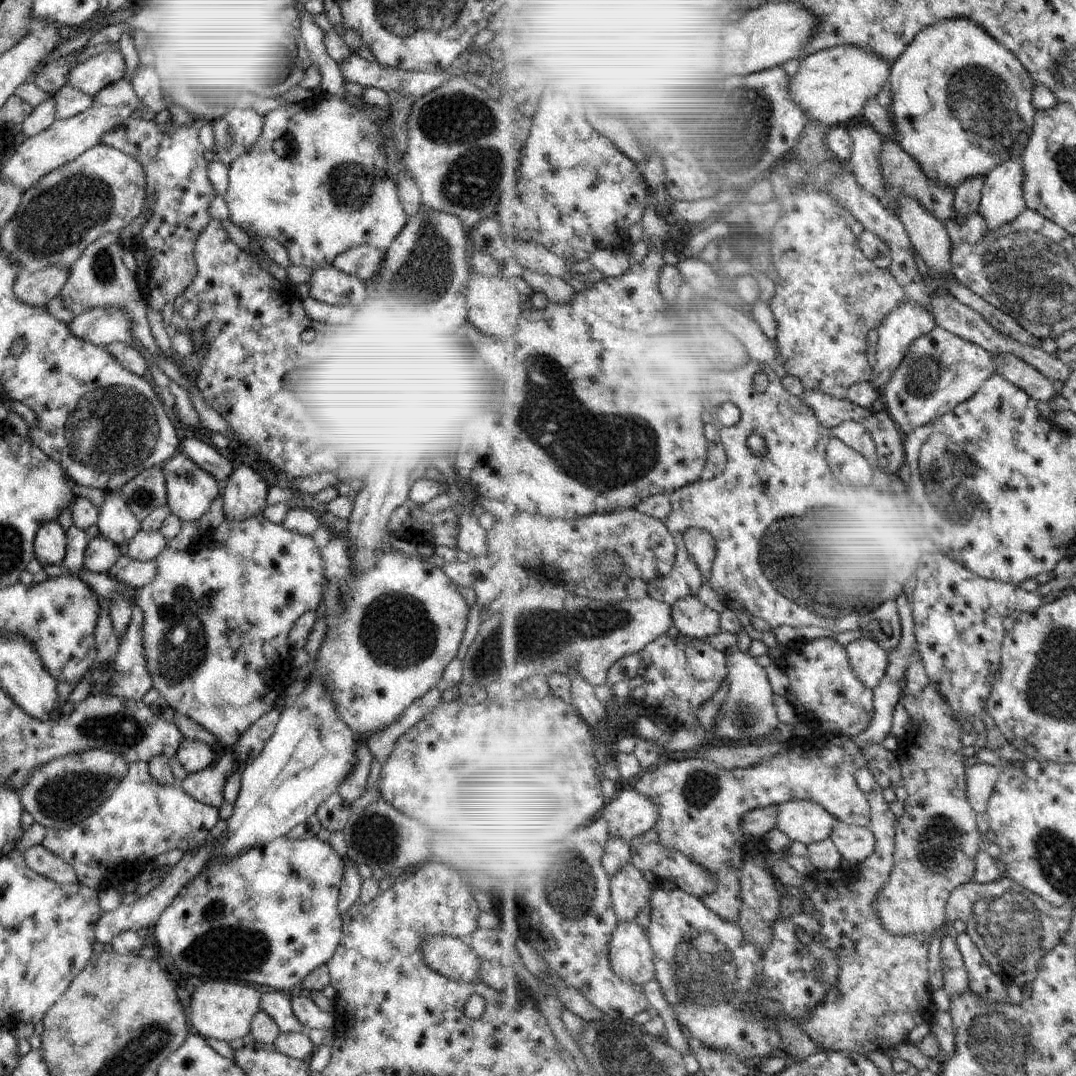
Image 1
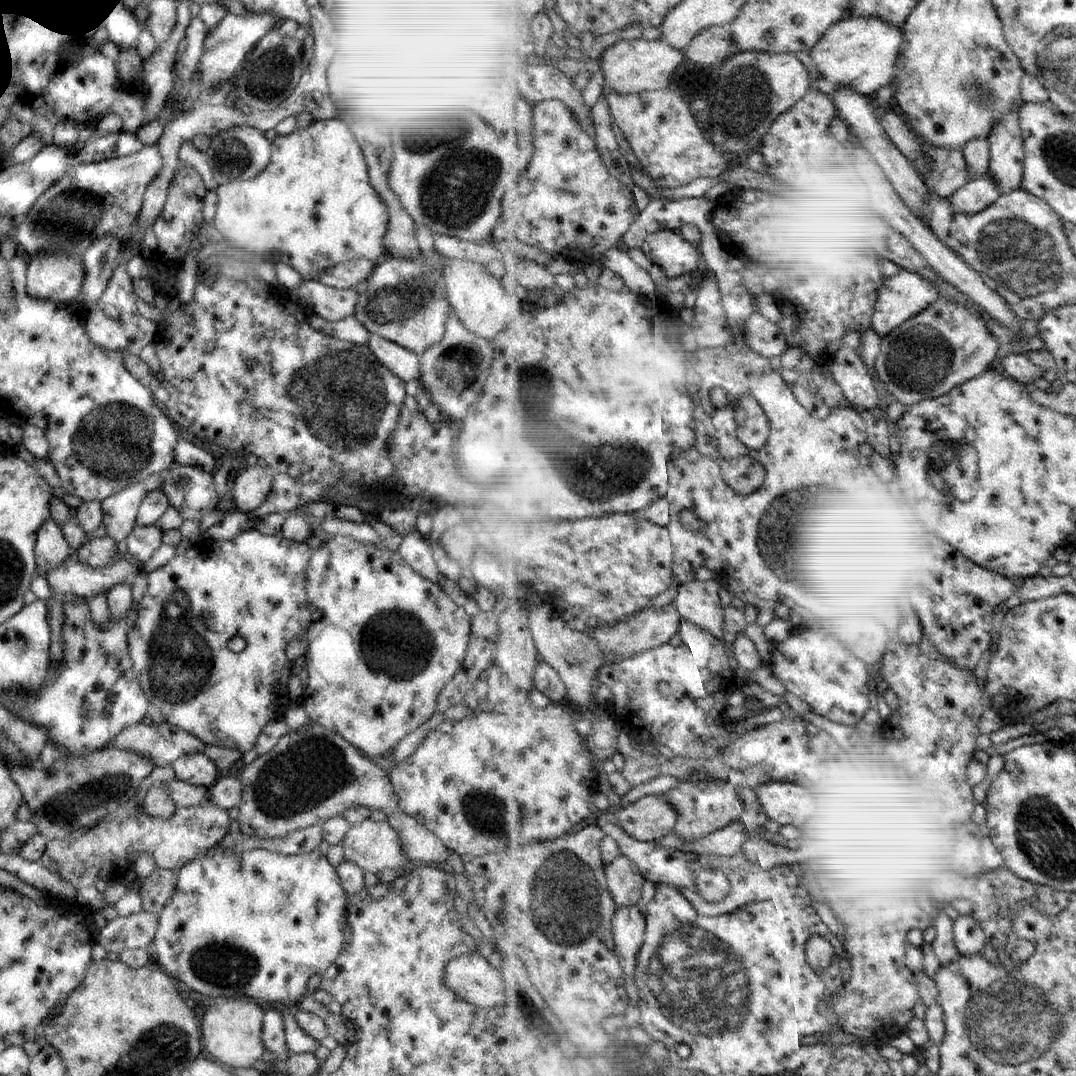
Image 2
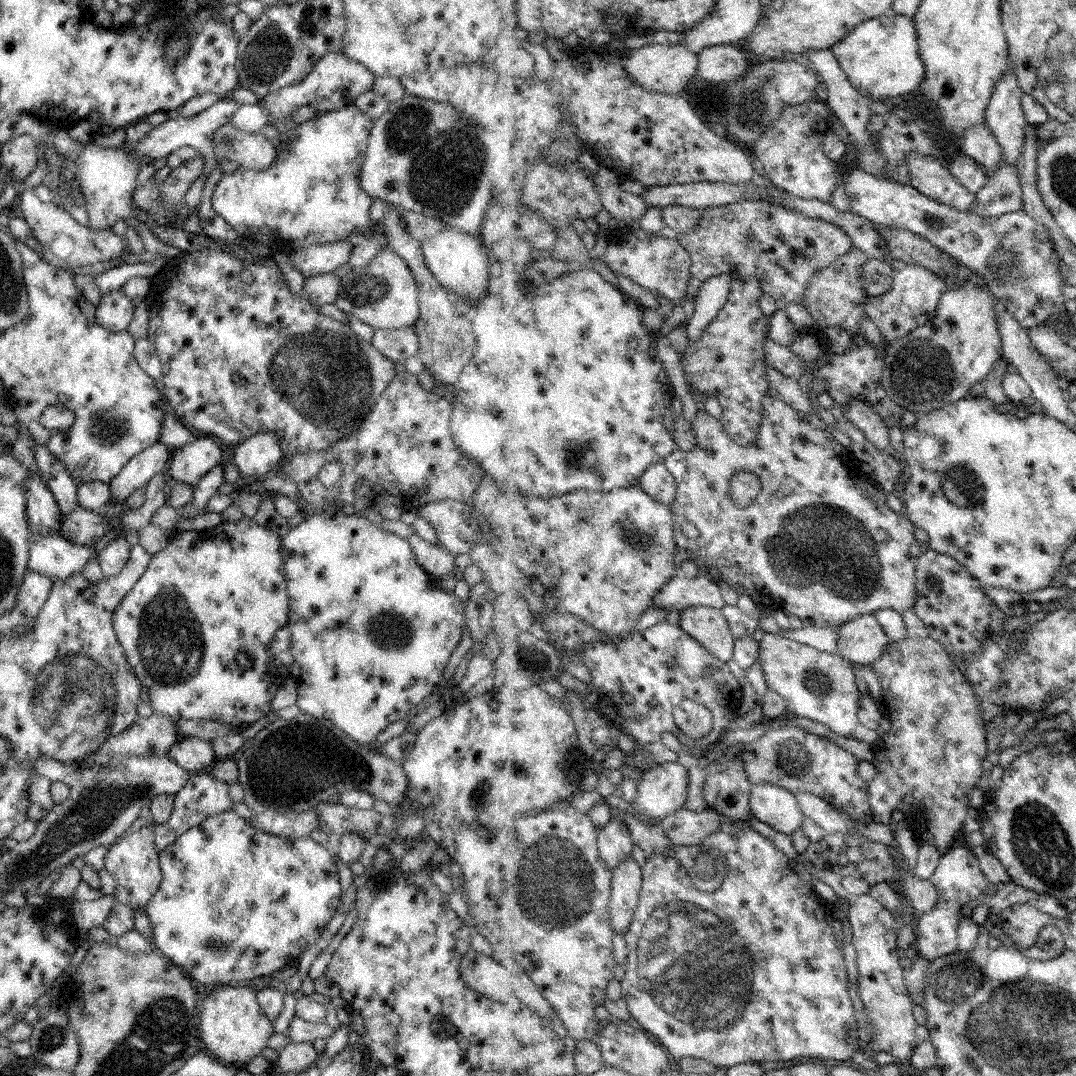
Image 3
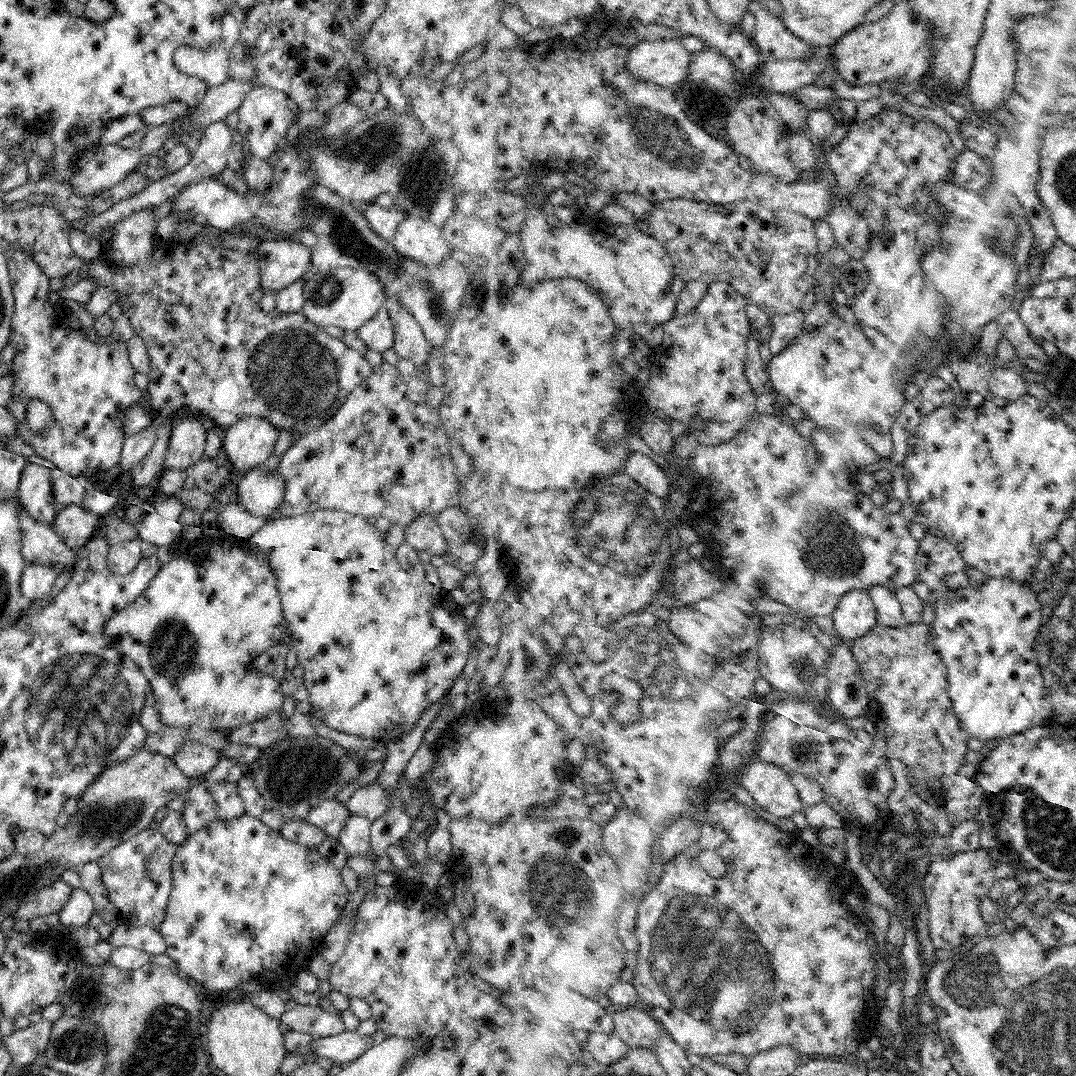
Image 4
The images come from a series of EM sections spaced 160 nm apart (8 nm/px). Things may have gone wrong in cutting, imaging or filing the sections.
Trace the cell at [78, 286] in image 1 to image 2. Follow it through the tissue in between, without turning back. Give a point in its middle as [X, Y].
[99, 260]

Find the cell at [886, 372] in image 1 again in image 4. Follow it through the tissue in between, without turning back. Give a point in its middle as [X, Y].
[898, 158]

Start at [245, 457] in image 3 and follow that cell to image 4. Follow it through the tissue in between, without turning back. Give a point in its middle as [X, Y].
[249, 442]

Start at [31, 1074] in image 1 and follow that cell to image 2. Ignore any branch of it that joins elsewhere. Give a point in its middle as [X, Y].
[47, 1070]

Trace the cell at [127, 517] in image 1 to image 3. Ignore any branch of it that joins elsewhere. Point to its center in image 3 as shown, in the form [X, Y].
[135, 476]

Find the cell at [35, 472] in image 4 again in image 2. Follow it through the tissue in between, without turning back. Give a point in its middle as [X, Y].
[52, 550]

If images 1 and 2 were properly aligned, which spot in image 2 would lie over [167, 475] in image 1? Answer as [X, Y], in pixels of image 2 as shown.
[170, 489]

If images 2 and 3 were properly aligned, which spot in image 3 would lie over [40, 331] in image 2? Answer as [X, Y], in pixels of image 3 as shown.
[37, 317]

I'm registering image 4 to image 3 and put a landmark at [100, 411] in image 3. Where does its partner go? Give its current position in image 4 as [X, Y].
[83, 414]

